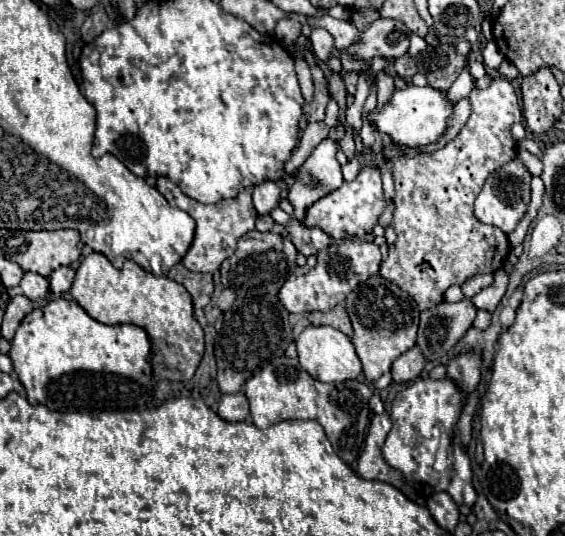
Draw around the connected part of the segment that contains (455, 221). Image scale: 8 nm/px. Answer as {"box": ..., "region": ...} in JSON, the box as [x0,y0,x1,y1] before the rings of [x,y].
{"box":[380,78,522,310],"region":[[[496,78],[488,90],[472,90],[468,100],[472,114],[452,142],[430,154],[394,160],[396,208],[392,228],[398,234],[398,242],[390,246],[380,274],[408,292],[420,310],[438,306],[450,286],[462,286],[472,274],[496,272],[504,266],[510,252],[508,236],[494,226],[478,222],[472,206],[486,178],[516,158],[516,142],[510,128],[522,122],[522,110],[506,78]]]}

